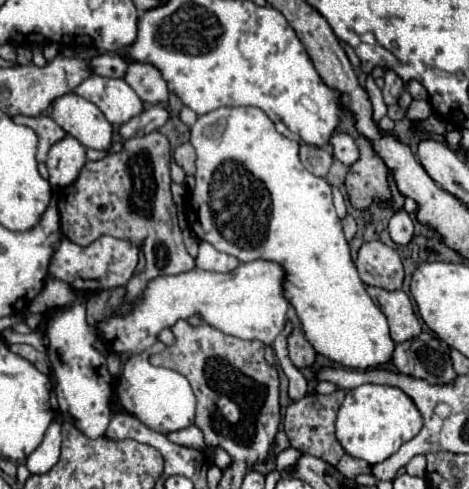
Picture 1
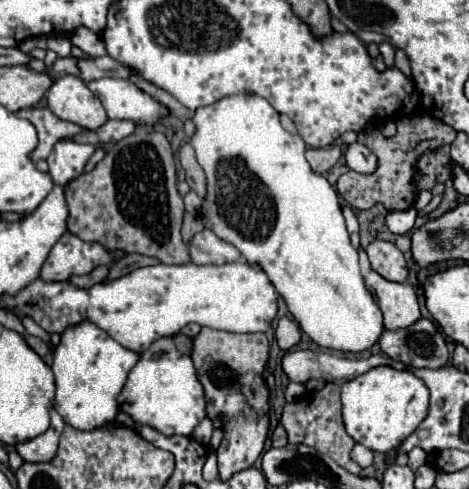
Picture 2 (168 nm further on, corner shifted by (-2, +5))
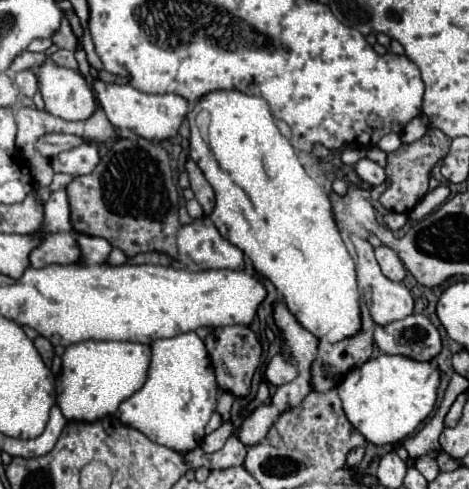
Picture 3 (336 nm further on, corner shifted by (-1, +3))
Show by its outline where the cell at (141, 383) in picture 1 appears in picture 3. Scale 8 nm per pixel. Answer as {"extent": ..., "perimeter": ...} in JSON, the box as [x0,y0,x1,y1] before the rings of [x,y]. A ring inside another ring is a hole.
{"extent":[116,333,218,451],"perimeter":[[[182,333],[152,343],[152,361],[144,387],[120,403],[116,417],[142,431],[150,441],[174,451],[192,451],[204,439],[204,427],[216,411],[218,385],[206,345],[196,333]]]}

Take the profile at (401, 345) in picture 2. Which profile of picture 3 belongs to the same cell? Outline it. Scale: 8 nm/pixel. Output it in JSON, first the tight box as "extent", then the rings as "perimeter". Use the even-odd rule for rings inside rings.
{"extent":[374,313,442,361],"perimeter":[[[418,313],[388,323],[386,327],[376,325],[374,341],[382,353],[406,355],[416,361],[432,361],[442,349],[438,329],[428,317]]]}

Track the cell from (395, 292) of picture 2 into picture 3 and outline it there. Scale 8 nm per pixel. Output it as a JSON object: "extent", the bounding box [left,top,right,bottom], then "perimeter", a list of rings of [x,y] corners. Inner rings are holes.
{"extent":[352,235,414,325],"perimeter":[[[352,235],[352,243],[354,243],[356,253],[358,253],[358,265],[356,265],[358,287],[362,289],[364,299],[370,295],[370,307],[368,309],[370,309],[370,315],[372,315],[374,323],[376,325],[388,325],[392,321],[408,317],[414,311],[414,299],[410,295],[410,291],[402,283],[394,283],[394,281],[390,281],[388,277],[382,275],[380,265],[378,265],[378,261],[374,257],[374,247],[366,239],[360,239],[360,237]]]}

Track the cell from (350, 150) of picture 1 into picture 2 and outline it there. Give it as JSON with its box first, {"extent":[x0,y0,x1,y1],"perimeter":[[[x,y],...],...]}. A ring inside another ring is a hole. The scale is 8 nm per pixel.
{"extent":[345,143,377,173],"perimeter":[[[361,143],[347,145],[345,161],[347,161],[347,167],[357,173],[373,173],[377,169],[377,157]]]}

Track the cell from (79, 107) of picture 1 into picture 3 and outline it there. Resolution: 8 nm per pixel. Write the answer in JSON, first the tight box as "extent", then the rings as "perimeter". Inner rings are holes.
{"extent":[36,59,96,121],"perimeter":[[[46,59],[36,71],[36,79],[48,113],[68,121],[82,121],[96,111],[94,95],[78,71],[58,67]]]}

